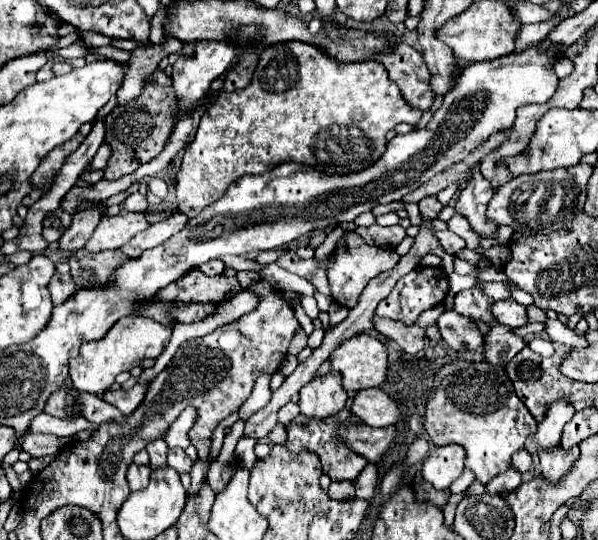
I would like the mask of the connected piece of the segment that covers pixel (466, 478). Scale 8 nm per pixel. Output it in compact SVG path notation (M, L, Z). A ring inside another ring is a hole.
M464 469L462 475L448 487L450 493L462 493L464 489L468 489L468 485L474 481L474 473L470 469Z

